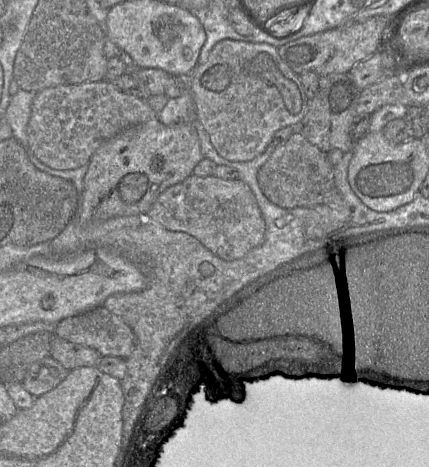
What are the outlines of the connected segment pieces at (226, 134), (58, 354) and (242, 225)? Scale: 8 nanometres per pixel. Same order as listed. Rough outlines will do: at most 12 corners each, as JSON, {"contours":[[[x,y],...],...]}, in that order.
{"contours":[[[223,39],[188,76],[218,154],[247,162],[308,99],[267,43]],[[56,335],[50,356],[67,370],[96,366],[93,348]],[[192,174],[145,219],[227,261],[260,245],[265,222],[238,178]]]}

